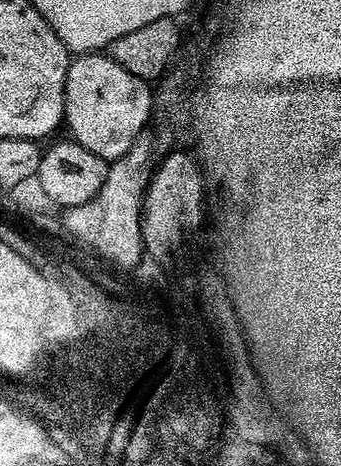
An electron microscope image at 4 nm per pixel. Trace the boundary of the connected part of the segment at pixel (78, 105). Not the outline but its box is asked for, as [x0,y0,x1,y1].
[62,52,156,160]

